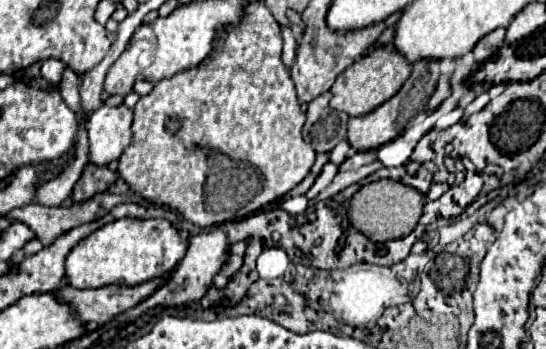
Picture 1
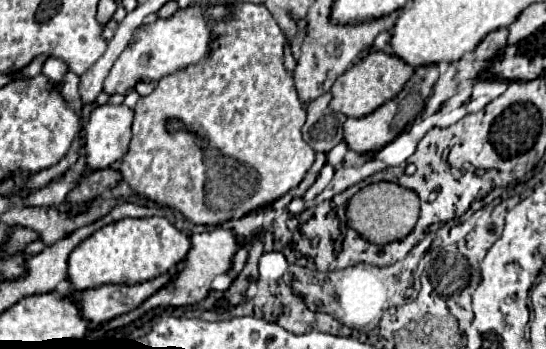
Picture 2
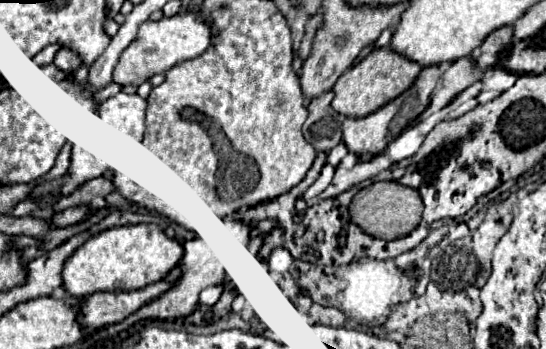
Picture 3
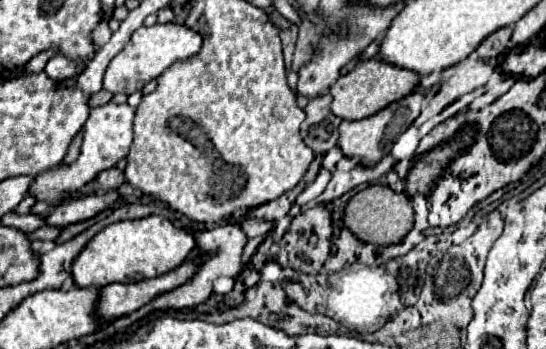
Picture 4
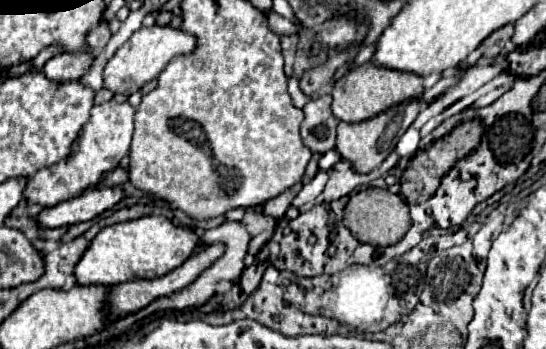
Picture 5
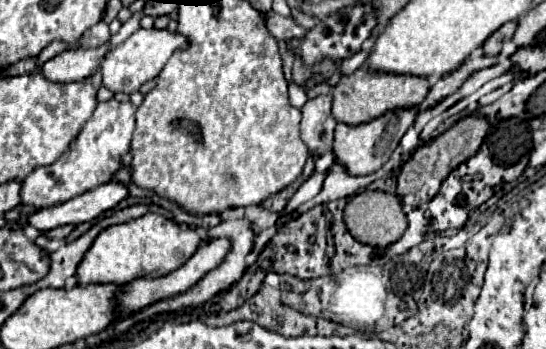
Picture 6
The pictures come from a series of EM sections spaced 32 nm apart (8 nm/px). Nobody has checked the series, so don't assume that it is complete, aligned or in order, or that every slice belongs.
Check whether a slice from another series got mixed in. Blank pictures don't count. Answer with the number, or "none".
none

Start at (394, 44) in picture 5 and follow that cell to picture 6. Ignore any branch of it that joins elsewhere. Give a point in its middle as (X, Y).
(438, 32)

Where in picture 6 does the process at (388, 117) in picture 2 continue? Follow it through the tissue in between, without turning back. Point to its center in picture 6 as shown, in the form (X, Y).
(354, 146)

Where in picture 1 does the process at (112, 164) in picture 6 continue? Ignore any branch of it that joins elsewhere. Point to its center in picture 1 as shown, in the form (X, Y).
(109, 128)

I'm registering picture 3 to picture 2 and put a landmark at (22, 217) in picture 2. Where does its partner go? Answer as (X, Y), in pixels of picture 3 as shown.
(15, 223)

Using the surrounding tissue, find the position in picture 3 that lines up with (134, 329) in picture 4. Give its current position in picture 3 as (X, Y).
(123, 338)

